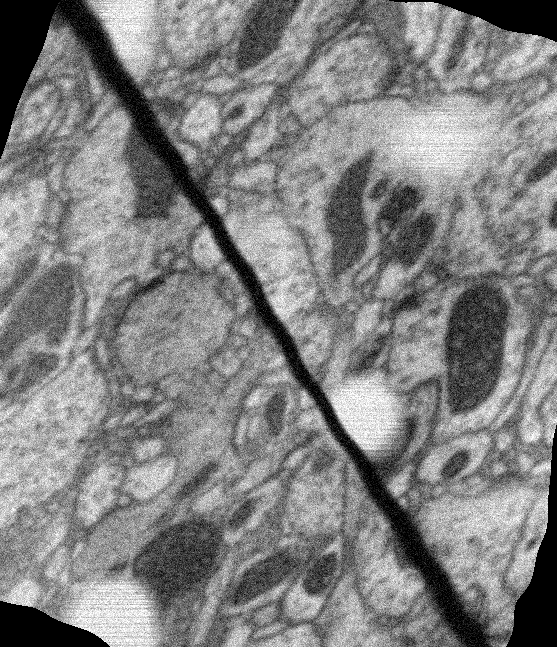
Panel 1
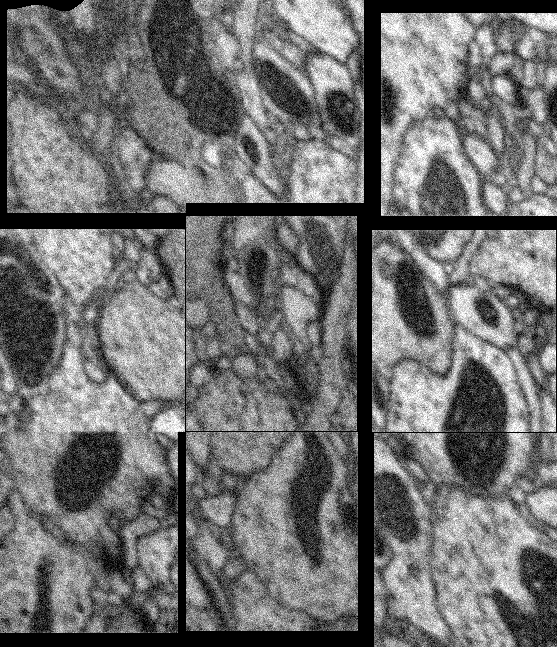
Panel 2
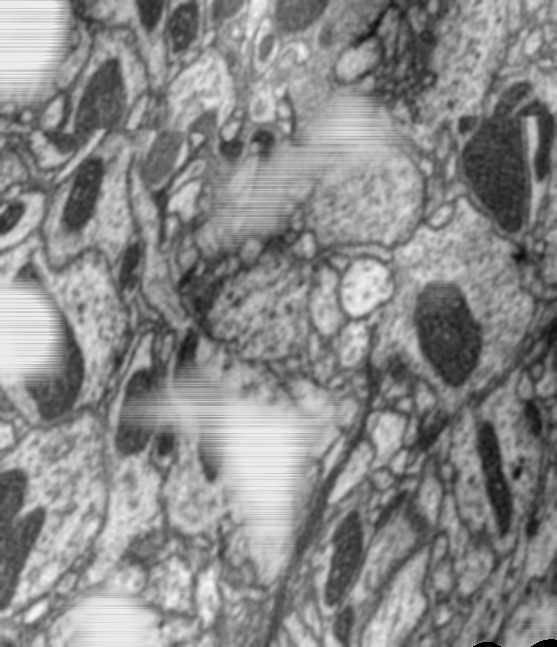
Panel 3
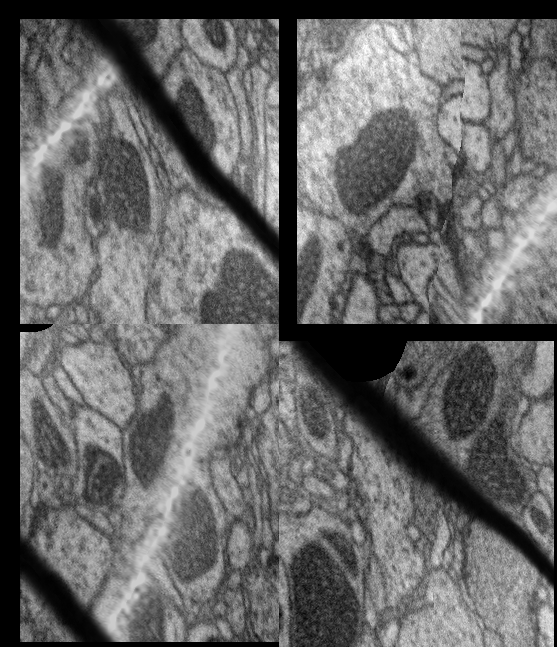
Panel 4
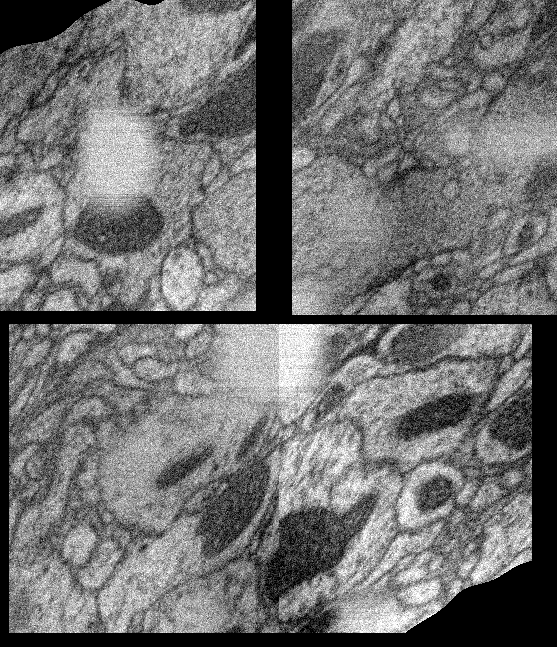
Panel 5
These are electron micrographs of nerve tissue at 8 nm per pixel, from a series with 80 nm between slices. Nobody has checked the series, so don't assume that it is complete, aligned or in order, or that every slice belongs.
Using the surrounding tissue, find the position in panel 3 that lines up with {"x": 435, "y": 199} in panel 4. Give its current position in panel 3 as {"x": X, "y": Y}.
{"x": 382, "y": 364}

